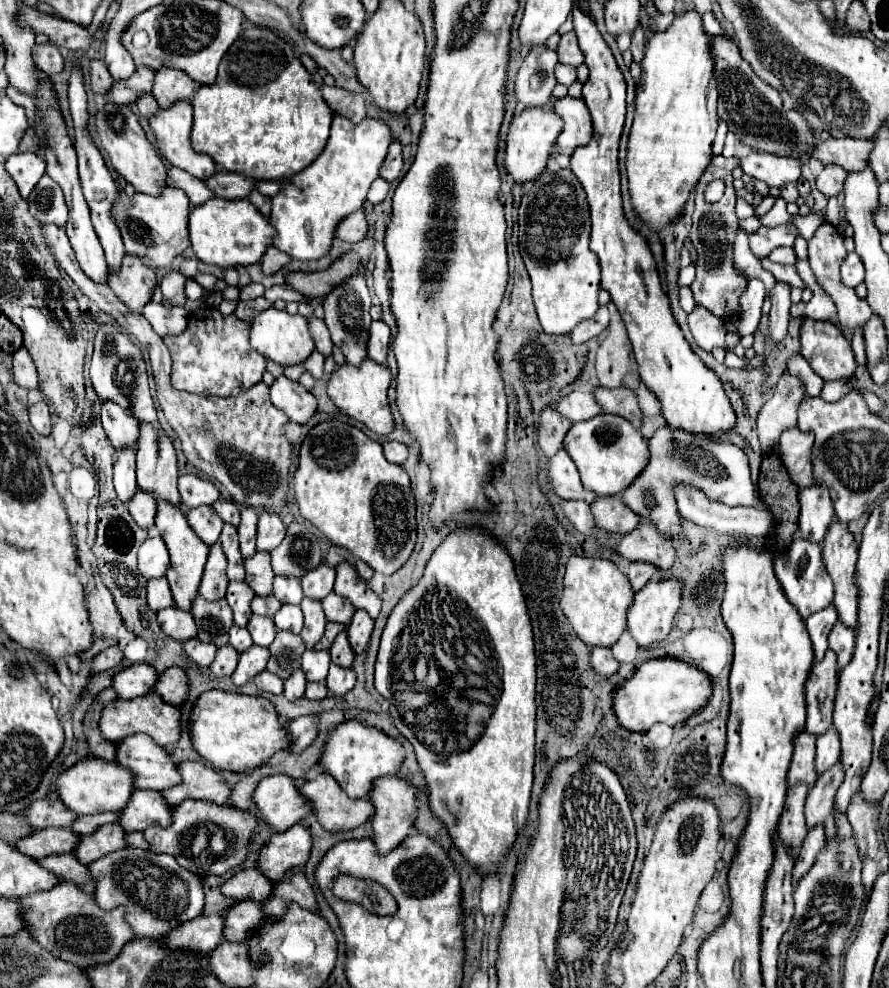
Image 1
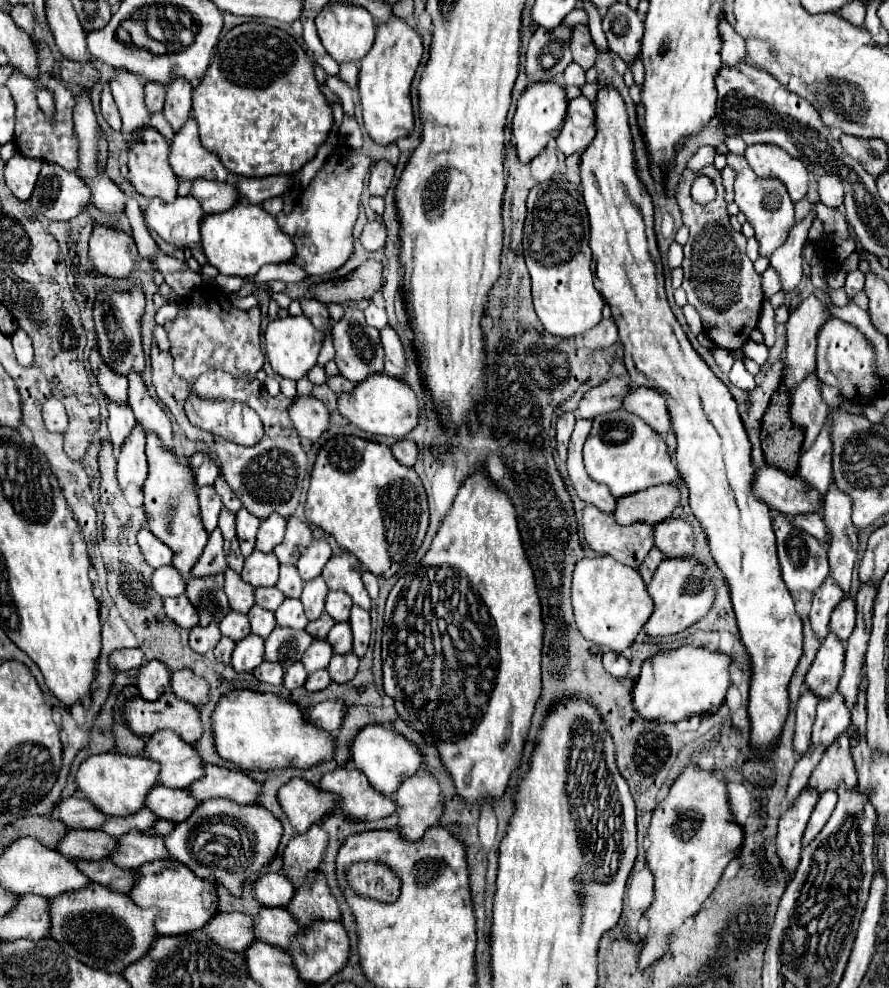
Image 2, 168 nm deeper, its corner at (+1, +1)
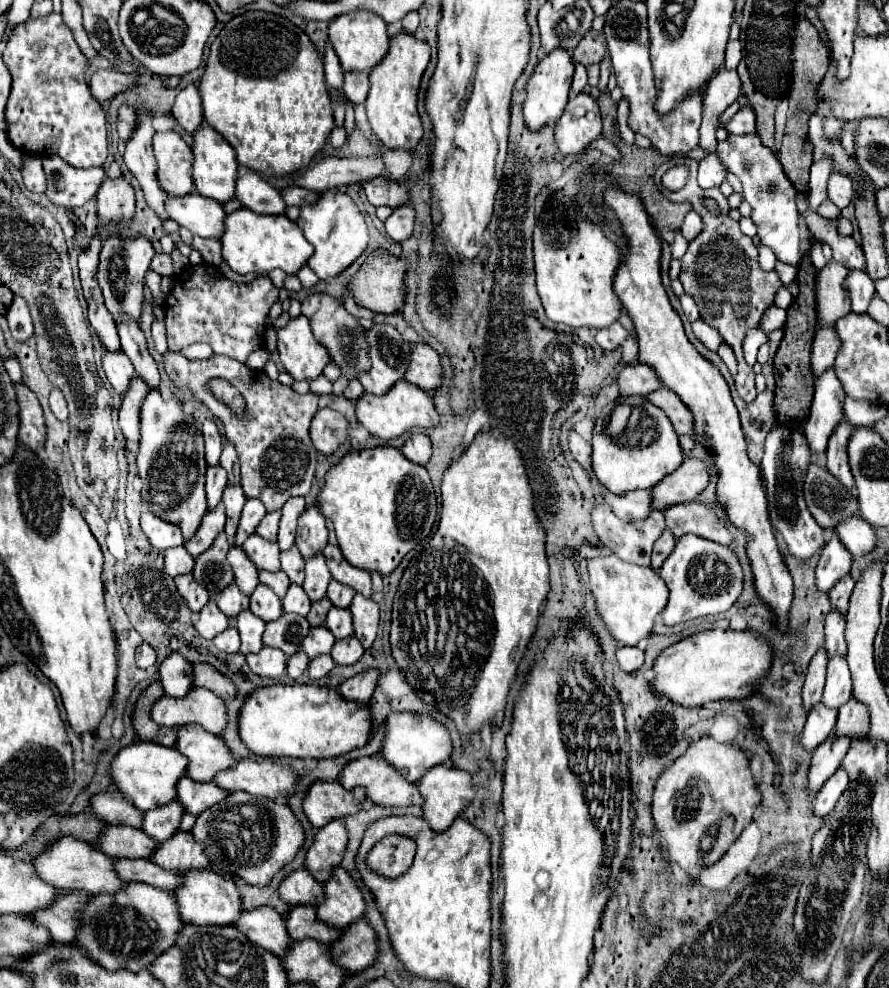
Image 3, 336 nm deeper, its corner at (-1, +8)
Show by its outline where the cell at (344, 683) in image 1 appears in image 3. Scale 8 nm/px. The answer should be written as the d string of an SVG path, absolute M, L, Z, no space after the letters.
M355 636L337 640L337 642L333 644L333 648L331 648L333 660L335 660L337 664L341 664L341 666L345 666L345 664L355 664L355 662L363 656L363 652L365 652L365 650L363 650L361 642L359 642Z

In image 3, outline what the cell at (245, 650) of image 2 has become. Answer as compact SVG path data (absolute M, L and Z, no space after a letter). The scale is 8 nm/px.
M243 610L243 614L239 614L239 618L235 618L235 626L241 636L241 654L259 652L263 648L261 636L265 630L265 622L261 618L255 618L255 614L251 614L251 610Z

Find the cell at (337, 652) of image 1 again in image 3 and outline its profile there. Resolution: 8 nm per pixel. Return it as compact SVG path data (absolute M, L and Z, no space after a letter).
M331 608L327 614L327 622L325 626L333 632L333 636L337 640L343 640L347 636L353 634L353 622L351 622L351 612L349 610L339 610L339 608Z

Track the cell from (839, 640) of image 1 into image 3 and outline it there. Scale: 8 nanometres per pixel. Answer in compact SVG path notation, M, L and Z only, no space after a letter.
M847 574L845 578L841 578L839 580L839 584L835 584L833 586L833 590L831 590L831 594L829 594L829 598L831 598L831 604L833 604L833 608L835 610L839 610L839 612L847 612L847 602L849 602L849 598L851 598L851 590L855 588L855 580Z

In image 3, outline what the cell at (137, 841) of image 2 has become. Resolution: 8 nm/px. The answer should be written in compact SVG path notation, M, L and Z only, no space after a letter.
M177 832L171 840L163 842L151 856L151 862L181 874L187 870L211 868L209 858L203 854L203 846L195 842L191 832Z

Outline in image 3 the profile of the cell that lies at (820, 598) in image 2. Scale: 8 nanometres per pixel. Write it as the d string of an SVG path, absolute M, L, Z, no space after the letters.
M831 534L827 540L827 546L823 546L819 564L817 564L817 588L823 592L829 592L835 582L839 582L845 574L851 570L853 556L851 552L839 542L837 534Z

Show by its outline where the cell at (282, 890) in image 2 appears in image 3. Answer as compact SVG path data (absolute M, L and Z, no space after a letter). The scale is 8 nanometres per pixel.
M297 870L281 882L279 894L291 906L317 906L323 898L323 884L315 882L307 870Z

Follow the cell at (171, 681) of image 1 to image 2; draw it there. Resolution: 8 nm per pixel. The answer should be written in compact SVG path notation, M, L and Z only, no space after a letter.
M181 669L171 675L171 691L183 701L189 701L201 707L207 703L209 685L203 677L197 677L191 669Z

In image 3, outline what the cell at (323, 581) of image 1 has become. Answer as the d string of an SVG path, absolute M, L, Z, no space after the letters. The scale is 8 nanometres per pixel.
M315 502L307 504L297 522L297 546L303 558L311 558L327 546L327 526L325 516Z

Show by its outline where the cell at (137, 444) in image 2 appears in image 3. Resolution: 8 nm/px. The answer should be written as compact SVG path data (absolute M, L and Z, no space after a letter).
M131 378L131 386L127 390L127 394L123 394L123 404L119 410L119 426L125 434L125 438L139 438L139 406L145 398L145 394L149 392L147 382L143 382L143 378Z

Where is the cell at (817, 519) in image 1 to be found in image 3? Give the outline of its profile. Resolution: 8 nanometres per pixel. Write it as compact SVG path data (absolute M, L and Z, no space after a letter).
M827 370L815 382L815 394L807 418L803 420L803 432L809 440L811 454L821 456L827 450L829 436L843 418L845 392L841 382L835 378L835 370Z

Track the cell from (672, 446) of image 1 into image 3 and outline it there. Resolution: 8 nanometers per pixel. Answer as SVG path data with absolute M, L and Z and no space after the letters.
M811 464L807 470L807 478L805 478L805 500L809 506L809 512L813 514L813 518L817 520L817 524L823 530L833 530L839 522L843 522L843 518L851 518L859 514L859 502L855 498L853 490L843 490L843 486L837 482L835 476L827 474L827 468Z

